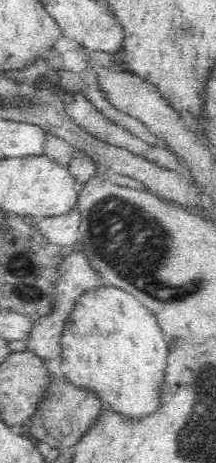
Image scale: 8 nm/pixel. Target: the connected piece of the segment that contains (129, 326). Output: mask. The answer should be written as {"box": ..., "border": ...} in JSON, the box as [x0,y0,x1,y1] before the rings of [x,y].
{"box":[60,283,169,418],"border":[[[103,283],[84,290],[66,318],[60,346],[65,378],[82,389],[100,394],[116,412],[142,418],[160,406],[160,382],[166,370],[169,345],[154,313],[126,290]]]}

